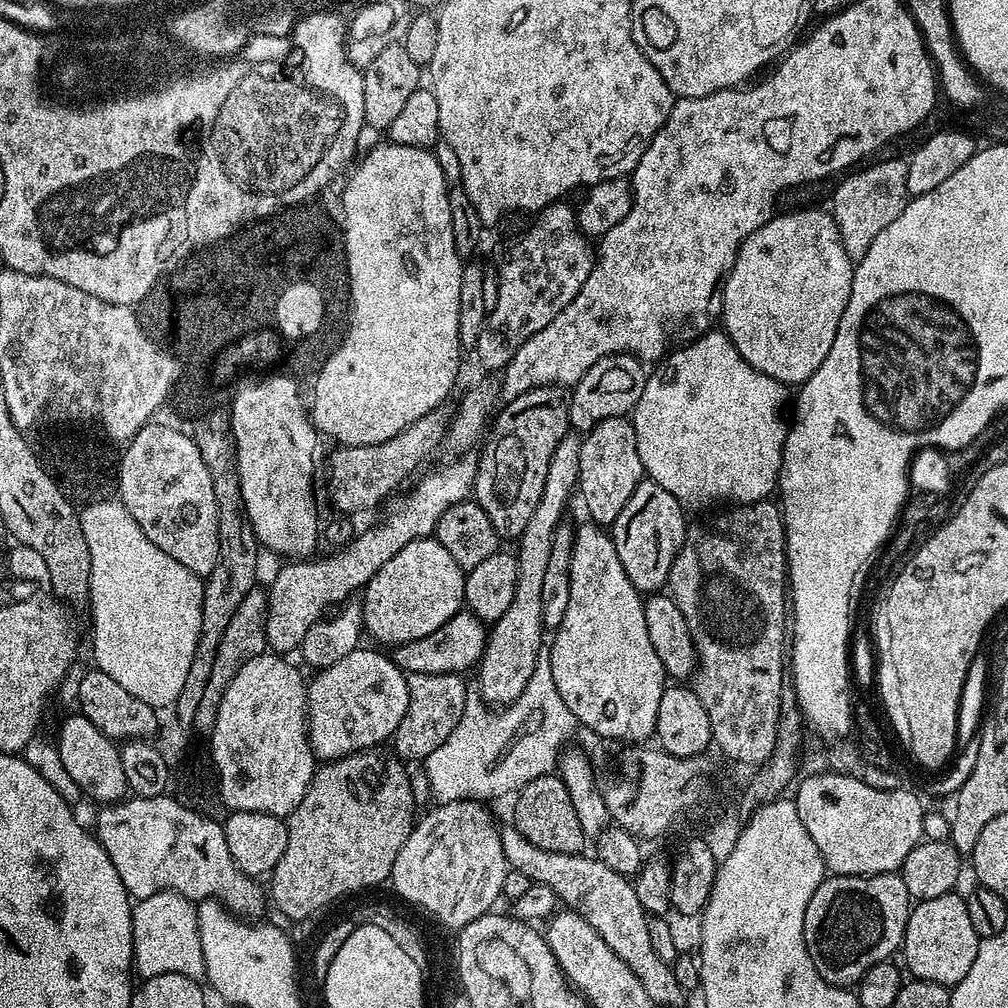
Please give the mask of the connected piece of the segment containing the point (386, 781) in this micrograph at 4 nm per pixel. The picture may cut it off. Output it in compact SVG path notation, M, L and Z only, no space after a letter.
M379 747L365 748L362 752L355 752L349 756L343 756L337 760L329 760L321 763L317 767L314 778L310 782L310 786L306 790L306 798L302 798L302 802L298 802L296 809L286 817L288 833L286 834L286 850L282 854L282 858L278 858L278 866L270 874L272 880L272 892L270 888L270 900L276 903L276 908L288 920L304 920L307 916L315 914L319 908L324 908L327 904L335 902L339 896L344 896L347 892L360 892L363 888L372 888L375 884L380 884L389 879L392 875L392 867L394 866L394 858L398 858L398 850L402 850L402 846L406 842L406 838L410 838L412 829L416 827L418 819L418 811L416 812L416 792L412 789L412 780L408 777L405 761L396 755L395 751L380 752Z

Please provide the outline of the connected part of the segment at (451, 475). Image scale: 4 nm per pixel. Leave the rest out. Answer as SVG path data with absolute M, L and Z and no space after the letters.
M468 454L453 460L456 461L449 468L436 468L429 476L421 475L408 496L397 495L387 505L389 508L384 516L384 524L376 524L365 532L363 529L343 550L333 551L336 552L333 556L326 556L322 560L300 558L285 563L288 565L273 578L272 589L268 588L266 592L267 647L273 653L295 653L302 638L306 638L306 630L321 620L331 604L343 605L351 592L359 593L368 585L370 578L374 578L374 574L378 574L378 570L382 570L382 566L386 566L386 562L390 562L390 558L402 550L402 546L415 540L429 539L436 531L438 518L442 518L450 506L473 495L477 457Z

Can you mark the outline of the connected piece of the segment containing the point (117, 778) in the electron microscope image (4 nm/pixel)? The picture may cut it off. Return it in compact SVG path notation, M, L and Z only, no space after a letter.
M79 714L68 716L60 724L60 737L54 743L67 773L74 778L85 797L97 800L97 805L114 804L129 795L126 773L122 771L122 758L117 741L111 740L94 722Z

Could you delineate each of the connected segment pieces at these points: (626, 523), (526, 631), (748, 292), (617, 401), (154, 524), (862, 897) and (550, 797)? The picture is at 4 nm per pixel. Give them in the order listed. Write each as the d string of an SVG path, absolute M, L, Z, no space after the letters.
M647 478L640 481L634 494L630 494L630 502L622 506L622 514L618 514L616 523L611 525L610 535L618 550L618 562L622 562L622 570L626 570L626 578L630 578L637 592L656 594L667 585L670 566L684 541L686 531L684 515L686 515L684 505L678 502L678 498L674 498L674 494L670 494L670 490L662 490L662 486Z
M570 430L561 438L558 446L554 446L550 466L546 469L546 486L542 490L542 498L538 498L538 506L534 506L534 514L530 514L526 530L522 530L522 534L518 537L517 544L520 545L514 548L518 566L514 599L510 602L506 614L502 614L502 618L498 618L491 625L488 641L478 665L478 673L480 672L478 695L489 706L507 706L520 697L522 690L526 690L526 682L530 682L530 674L534 674L538 654L545 647L542 585L554 543L554 530L565 519L564 511L568 508L568 499L574 496L580 487L578 458L582 458L582 439L575 431Z
M804 208L801 212L773 215L761 228L754 230L746 242L742 242L734 266L724 282L723 331L734 342L738 354L742 354L754 370L765 372L785 386L802 385L814 370L818 370L818 366L822 366L822 358L826 358L830 346L834 346L838 322L842 322L846 302L852 293L853 267L854 261L842 246L831 211Z
M619 352L613 356L603 356L577 384L571 385L568 398L568 422L577 433L587 434L598 422L606 418L628 416L632 407L642 398L642 386L646 379L646 368L637 356Z
M156 423L145 424L119 457L118 483L121 500L127 501L126 510L130 518L134 518L138 526L142 526L142 534L146 534L146 538L150 538L150 542L154 542L158 550L166 550L166 554L170 554L174 562L182 562L186 570L206 578L219 560L219 511L216 509L210 470L206 468L198 446L187 431L179 432L168 424Z
M883 872L873 876L829 875L820 883L818 890L814 890L810 906L806 906L804 911L806 950L810 950L814 970L818 970L818 974L822 974L828 984L836 984L840 988L859 985L870 966L883 964L895 952L897 955L901 951L908 913L911 912L913 903L906 890L906 882L896 872Z
M549 774L542 778L534 778L534 782L520 789L515 800L514 827L526 838L530 838L534 846L542 846L542 850L554 850L562 854L579 853L583 849L580 847L586 843L586 837L578 822L574 802L570 802L570 790L566 790L559 775Z

